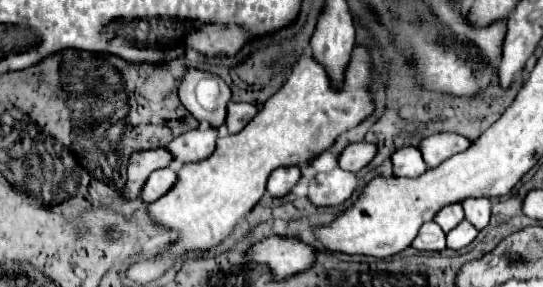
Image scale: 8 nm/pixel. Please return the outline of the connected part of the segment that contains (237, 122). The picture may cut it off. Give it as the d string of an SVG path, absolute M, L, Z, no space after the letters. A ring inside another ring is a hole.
M230 102L228 118L226 118L226 130L230 134L238 134L256 114L258 114L258 108L254 104L248 104L248 102Z

